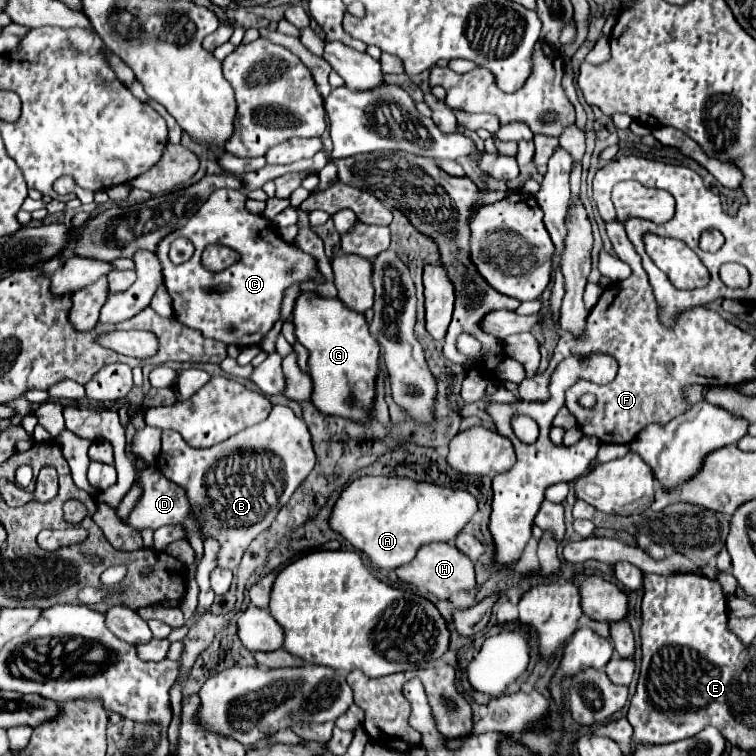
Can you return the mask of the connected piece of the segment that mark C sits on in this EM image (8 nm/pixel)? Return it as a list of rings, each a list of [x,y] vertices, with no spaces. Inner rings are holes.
[[[217,189],[185,227],[173,231],[159,243],[157,257],[163,265],[165,287],[173,299],[175,319],[191,329],[199,329],[205,337],[239,347],[259,345],[263,341],[279,321],[281,297],[289,285],[301,283],[309,277],[317,283],[325,283],[317,269],[317,261],[299,247],[283,241],[271,221],[249,213],[245,207],[245,195],[231,189]],[[179,237],[189,239],[195,245],[195,253],[189,261],[175,265],[167,255],[171,243]],[[211,243],[235,249],[241,253],[241,261],[221,273],[205,271],[201,265],[201,253]]]

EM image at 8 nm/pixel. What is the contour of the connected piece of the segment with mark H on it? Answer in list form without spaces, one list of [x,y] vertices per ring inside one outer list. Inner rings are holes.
[[[453,543],[423,545],[423,549],[419,549],[417,557],[409,565],[399,567],[395,573],[401,581],[411,583],[415,587],[423,587],[425,591],[433,593],[439,599],[449,599],[449,595],[455,591],[471,591],[477,585],[471,559],[467,555],[463,555]]]

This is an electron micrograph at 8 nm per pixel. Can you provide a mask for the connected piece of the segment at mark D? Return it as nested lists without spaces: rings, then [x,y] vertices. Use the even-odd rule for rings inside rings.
[[[149,467],[145,471],[137,471],[137,481],[143,485],[145,493],[139,501],[139,505],[131,511],[129,519],[125,521],[127,525],[135,527],[137,531],[151,527],[151,529],[159,529],[163,525],[181,525],[187,533],[187,541],[191,543],[191,547],[197,553],[197,559],[203,557],[203,545],[199,545],[199,533],[201,533],[201,521],[197,521],[193,517],[193,509],[191,503],[187,501],[187,493],[183,493],[183,489],[175,483],[171,483],[167,477],[163,477],[161,471],[157,471],[155,467]]]

